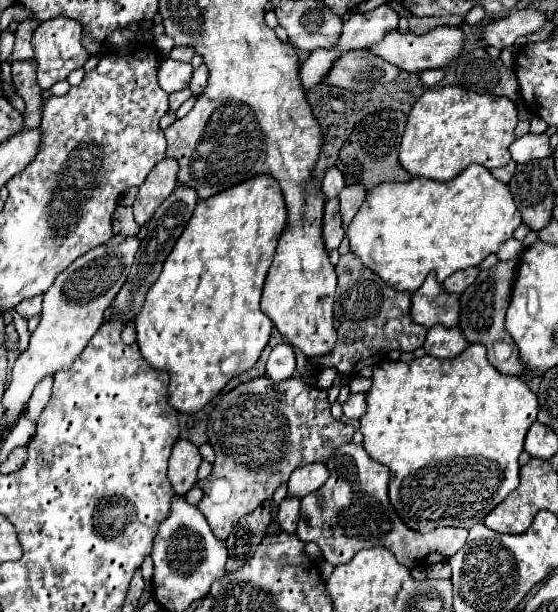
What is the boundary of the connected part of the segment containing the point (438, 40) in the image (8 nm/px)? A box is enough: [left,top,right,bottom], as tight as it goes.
[369,26,465,72]

